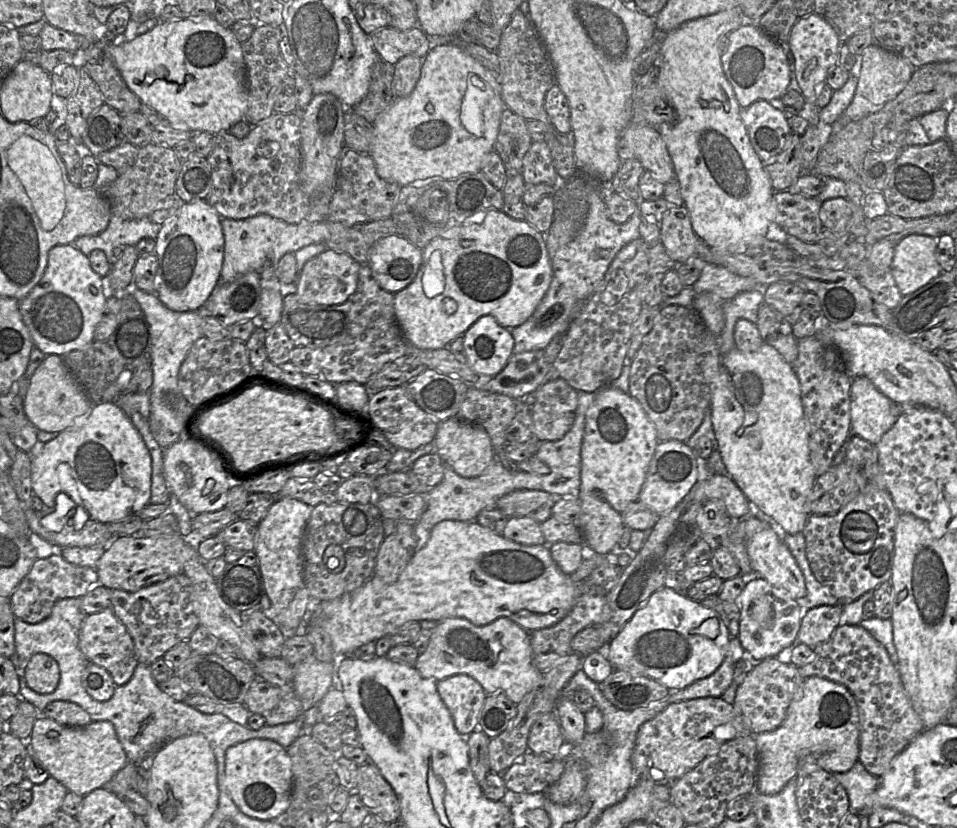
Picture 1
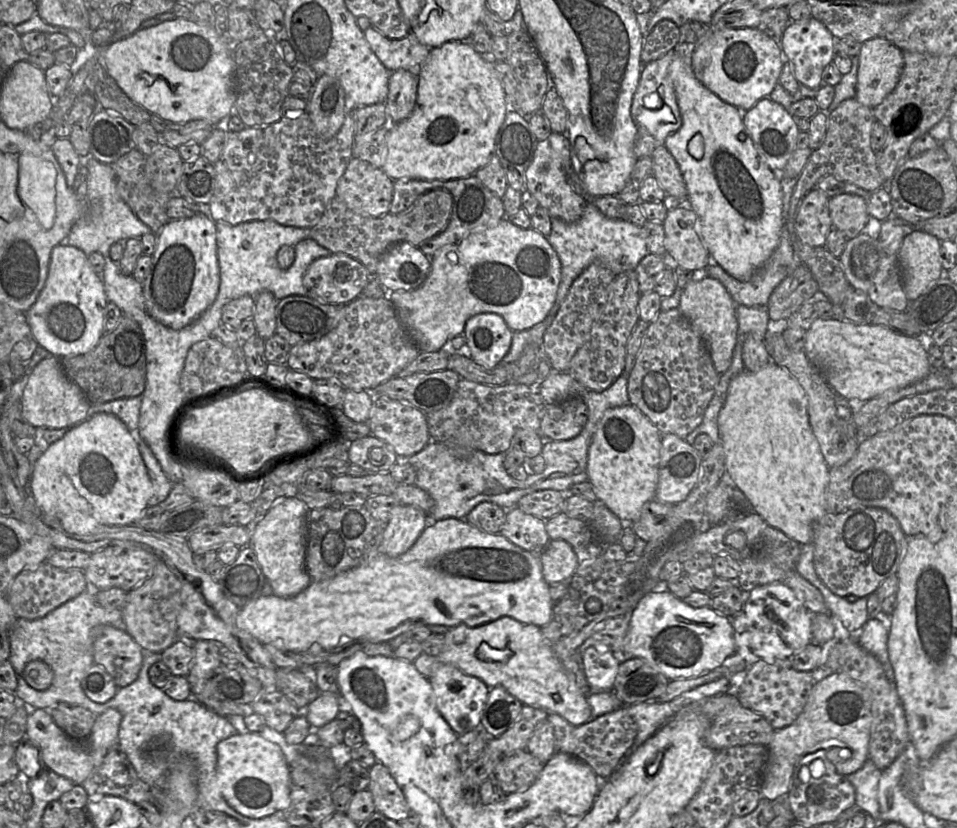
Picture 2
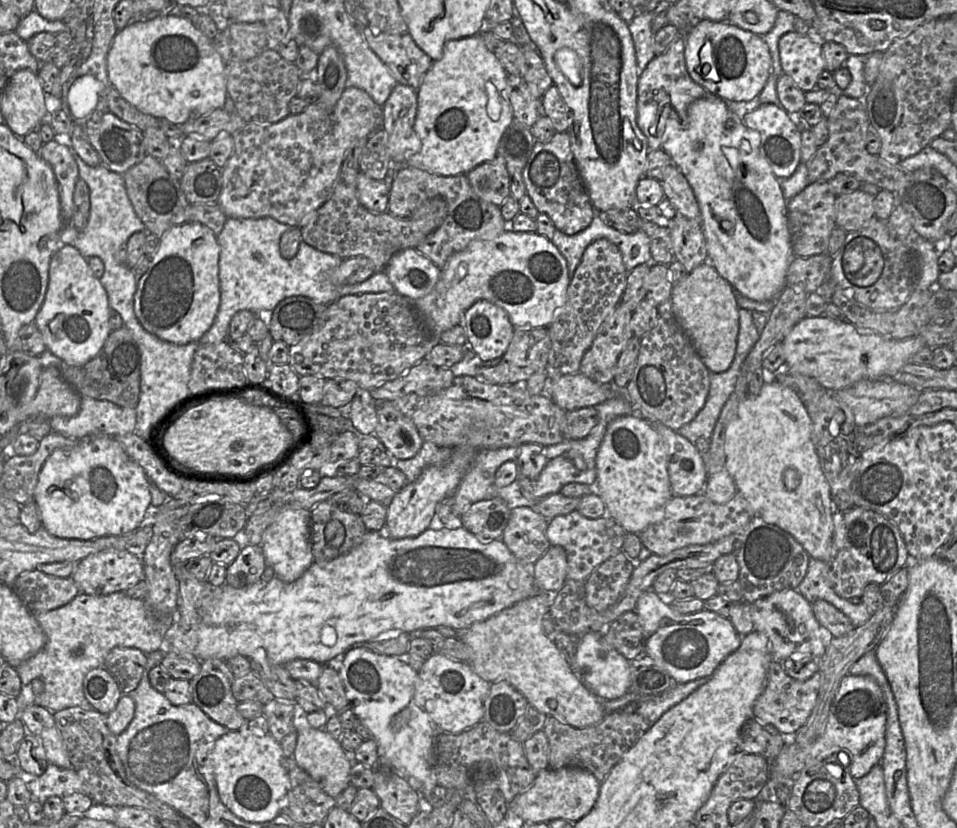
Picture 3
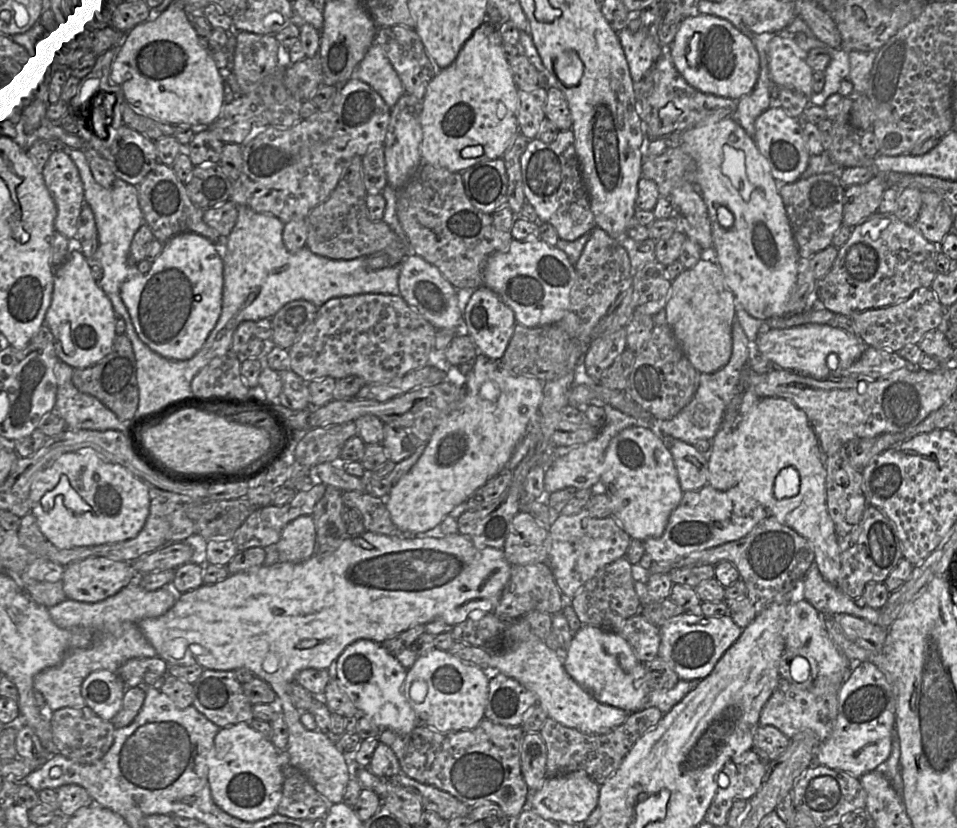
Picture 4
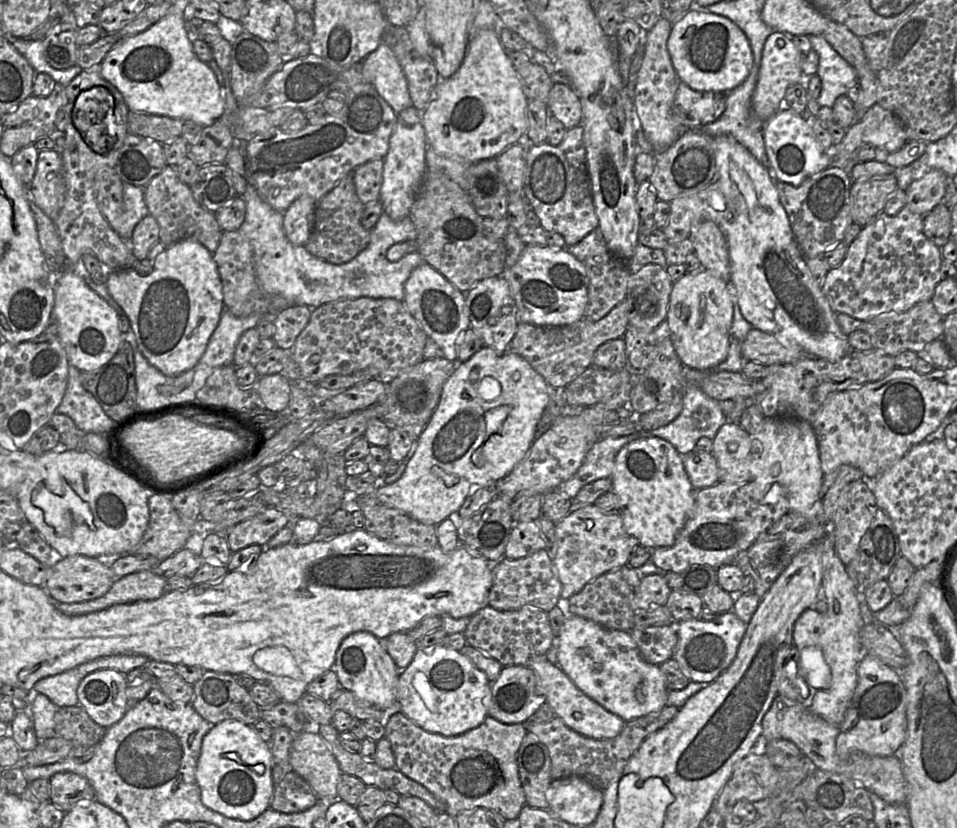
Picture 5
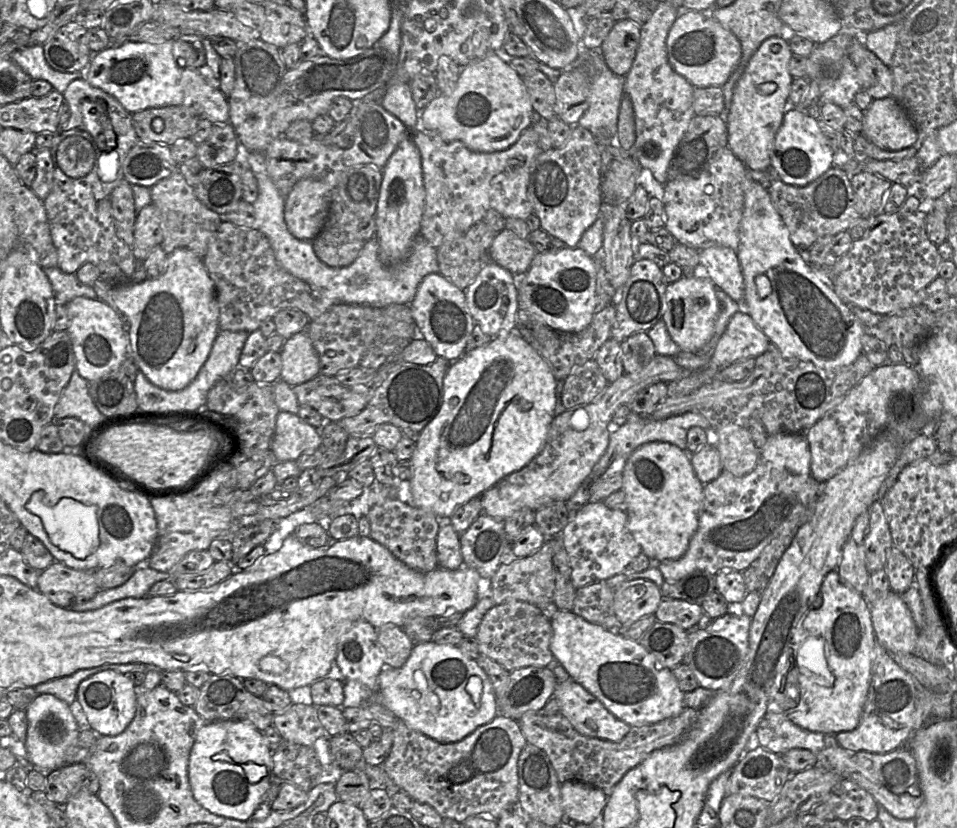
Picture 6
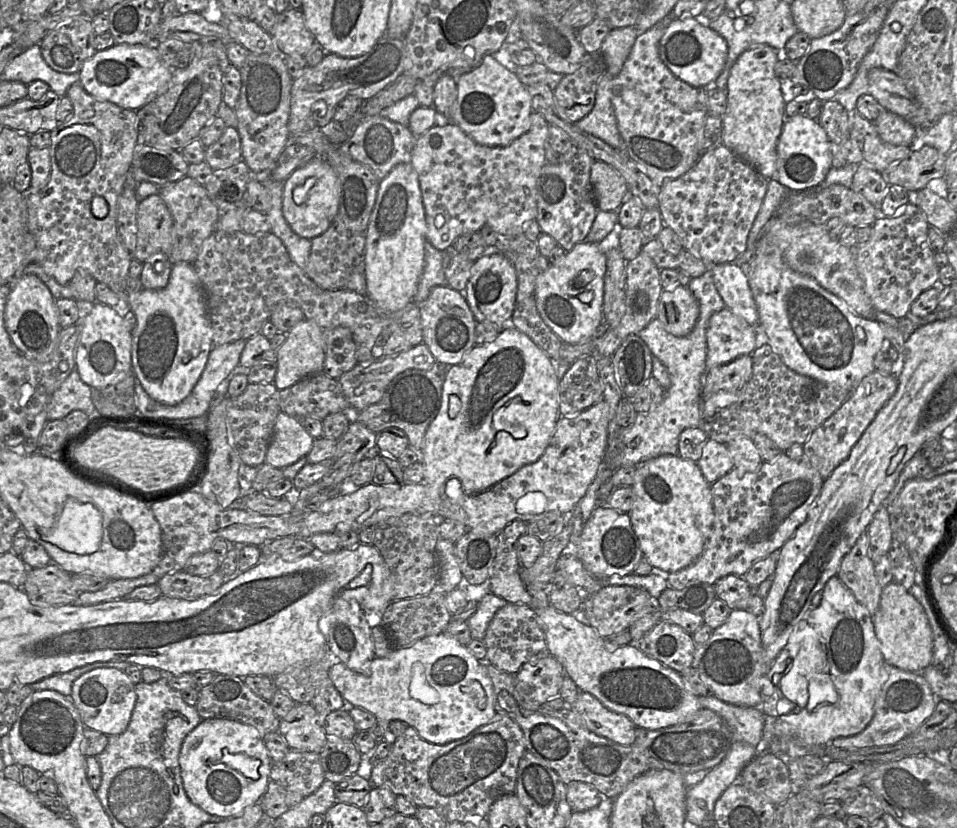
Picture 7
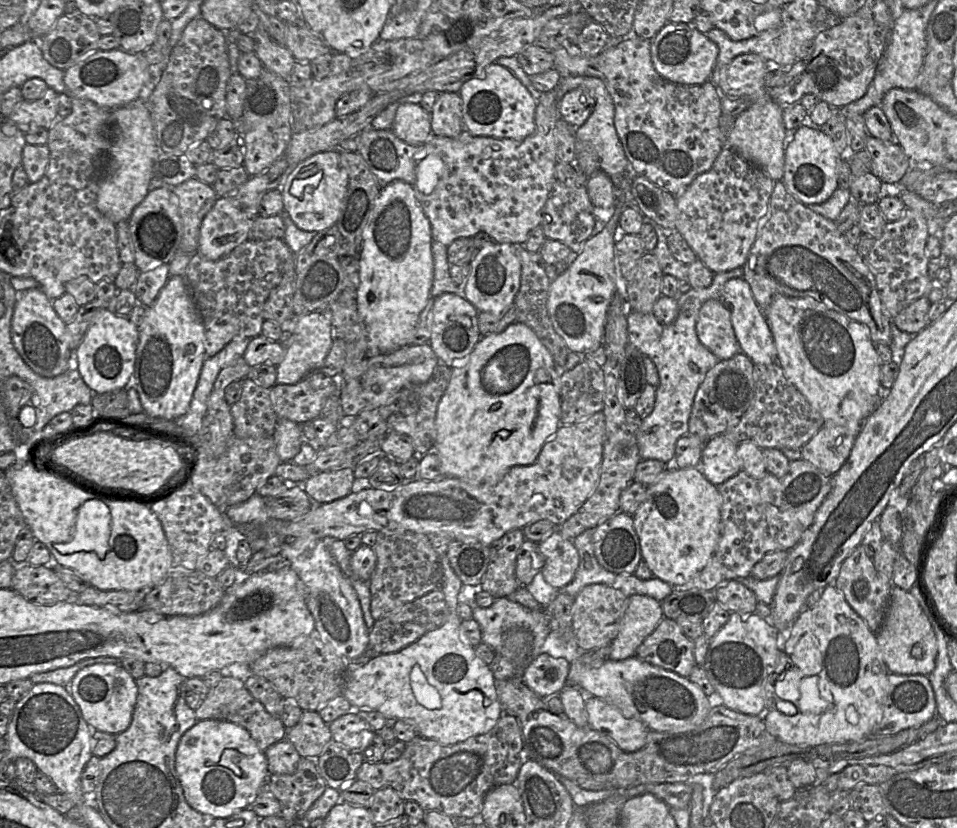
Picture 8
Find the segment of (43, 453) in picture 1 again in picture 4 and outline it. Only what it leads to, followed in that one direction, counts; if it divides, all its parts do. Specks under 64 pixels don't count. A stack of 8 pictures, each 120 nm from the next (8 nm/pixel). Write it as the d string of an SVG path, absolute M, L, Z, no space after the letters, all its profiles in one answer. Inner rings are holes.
M80 450L60 455L46 469L38 472L31 484L31 512L45 538L58 549L72 549L114 544L132 539L143 528L152 499L147 485L126 468L107 461L93 450Z

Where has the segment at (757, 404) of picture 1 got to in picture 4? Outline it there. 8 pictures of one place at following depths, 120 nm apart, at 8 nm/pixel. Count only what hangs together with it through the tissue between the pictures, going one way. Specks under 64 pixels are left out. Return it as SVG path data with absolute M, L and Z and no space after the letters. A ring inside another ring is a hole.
M777 397L761 398L755 409L745 416L740 416L733 428L732 439L736 463L735 487L759 502L768 511L769 516L776 518L778 522L804 537L813 549L814 563L823 578L831 584L836 584L841 562L838 537L826 505L825 461L827 456L820 450L818 439L806 414L789 400ZM789 466L794 467L799 473L799 492L794 497L778 500L773 493L775 478L783 468Z

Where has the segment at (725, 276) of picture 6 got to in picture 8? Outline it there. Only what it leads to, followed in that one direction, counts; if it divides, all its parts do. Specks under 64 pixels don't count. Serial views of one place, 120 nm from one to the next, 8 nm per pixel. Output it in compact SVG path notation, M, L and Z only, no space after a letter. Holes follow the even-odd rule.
M743 277L729 279L723 287L721 299L730 311L731 323L740 346L740 352L749 357L754 364L776 363L777 350L772 332L764 312L753 297L747 281Z

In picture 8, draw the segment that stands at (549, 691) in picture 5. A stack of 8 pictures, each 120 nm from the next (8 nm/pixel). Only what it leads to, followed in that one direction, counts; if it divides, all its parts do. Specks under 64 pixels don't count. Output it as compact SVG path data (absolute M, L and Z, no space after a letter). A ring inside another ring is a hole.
M588 697L585 700L589 727L608 736L625 752L636 752L647 743L649 728L640 720L628 718L614 705L597 697Z

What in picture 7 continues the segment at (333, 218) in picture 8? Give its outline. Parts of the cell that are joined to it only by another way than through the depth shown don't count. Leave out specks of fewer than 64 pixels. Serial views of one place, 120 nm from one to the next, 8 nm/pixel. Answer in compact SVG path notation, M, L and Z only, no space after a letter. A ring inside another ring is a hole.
M314 158L283 182L283 216L294 233L312 240L323 234L339 212L339 179L325 159Z

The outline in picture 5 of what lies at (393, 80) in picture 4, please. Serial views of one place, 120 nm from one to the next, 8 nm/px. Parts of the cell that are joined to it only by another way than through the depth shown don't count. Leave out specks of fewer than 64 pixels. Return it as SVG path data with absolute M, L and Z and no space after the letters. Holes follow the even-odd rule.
M380 43L376 50L362 60L362 74L396 114L413 106L406 76L386 43Z

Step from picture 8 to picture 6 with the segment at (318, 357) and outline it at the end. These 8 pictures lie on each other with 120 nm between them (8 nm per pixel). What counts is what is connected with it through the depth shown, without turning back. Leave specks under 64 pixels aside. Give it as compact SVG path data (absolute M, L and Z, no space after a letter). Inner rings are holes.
M306 330L286 339L280 350L280 379L293 387L319 375L319 358Z

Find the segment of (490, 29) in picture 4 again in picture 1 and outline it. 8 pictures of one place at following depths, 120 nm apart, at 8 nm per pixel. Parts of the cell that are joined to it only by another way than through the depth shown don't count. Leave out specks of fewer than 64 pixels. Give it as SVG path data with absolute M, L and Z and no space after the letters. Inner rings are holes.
M454 44L439 45L433 49L430 49L423 59L421 75L413 92L407 97L394 98L390 106L380 113L375 121L371 123L374 127L374 135L369 155L376 164L378 175L385 181L394 183L398 186L432 182L435 179L456 179L464 175L471 175L481 171L484 160L491 151L495 150L495 144L500 129L501 116L505 108L506 105L502 96L502 88L495 73L485 68L460 46Z

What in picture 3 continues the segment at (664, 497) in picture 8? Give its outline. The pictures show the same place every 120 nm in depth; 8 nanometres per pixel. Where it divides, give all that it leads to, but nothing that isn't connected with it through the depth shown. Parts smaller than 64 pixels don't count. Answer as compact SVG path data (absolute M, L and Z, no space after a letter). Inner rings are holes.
M638 415L621 416L607 427L596 456L597 479L594 493L603 500L607 515L619 523L626 533L640 534L648 526L664 518L665 507L673 497L668 475L667 445L660 434Z

